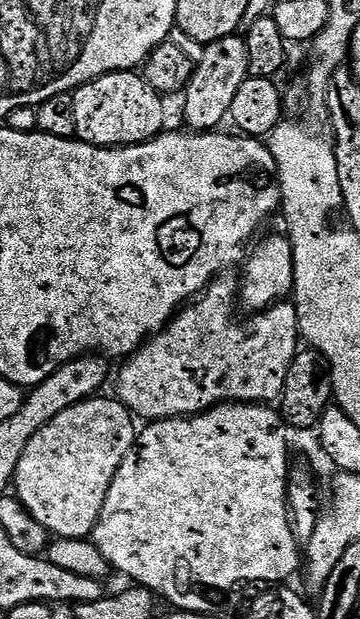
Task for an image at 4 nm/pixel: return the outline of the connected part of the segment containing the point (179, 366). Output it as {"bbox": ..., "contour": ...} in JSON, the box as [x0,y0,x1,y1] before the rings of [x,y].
{"bbox":[114,277,302,422],"contour":[[[217,277],[210,283],[203,294],[199,295],[191,304],[185,305],[164,329],[152,335],[135,354],[131,355],[121,365],[125,366],[120,370],[120,379],[116,382],[114,394],[121,404],[137,419],[144,418],[143,420],[148,422],[161,422],[164,418],[187,418],[194,414],[203,414],[204,411],[211,410],[212,407],[221,404],[272,404],[279,399],[280,393],[284,391],[284,385],[286,384],[286,372],[290,372],[290,364],[294,360],[296,353],[298,353],[298,347],[302,342],[295,305],[291,301],[281,300],[275,305],[269,306],[267,310],[253,313],[249,317],[252,319],[249,322],[242,323],[240,326],[239,320],[236,319],[236,310],[238,311],[238,282],[236,278],[234,280],[228,277]]]}

